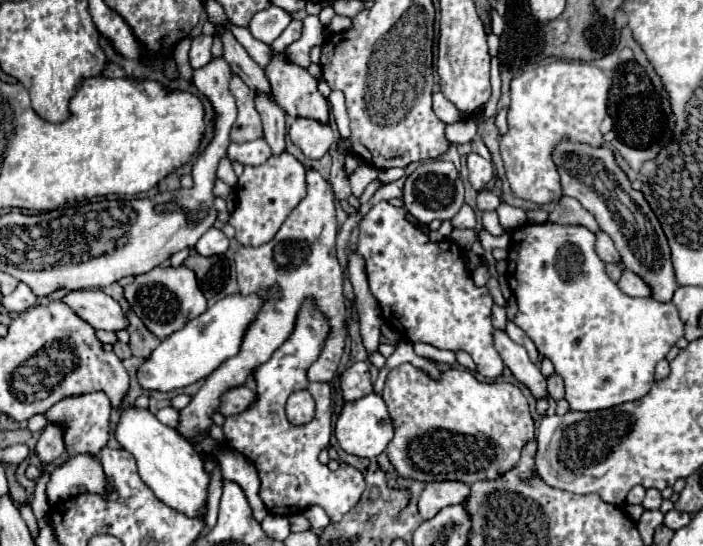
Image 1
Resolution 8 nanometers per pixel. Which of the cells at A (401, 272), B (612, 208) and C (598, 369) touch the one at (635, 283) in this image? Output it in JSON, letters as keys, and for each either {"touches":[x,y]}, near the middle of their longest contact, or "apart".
{"A":"apart","B":{"touches":[643,279]},"C":{"touches":[629,295]}}

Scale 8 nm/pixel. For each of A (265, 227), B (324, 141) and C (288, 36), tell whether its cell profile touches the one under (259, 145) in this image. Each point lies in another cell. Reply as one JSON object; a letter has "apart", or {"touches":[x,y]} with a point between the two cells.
{"A":{"touches":[258,165]},"B":"apart","C":"apart"}

